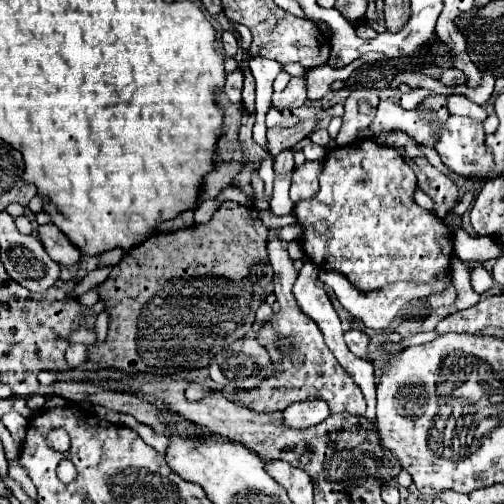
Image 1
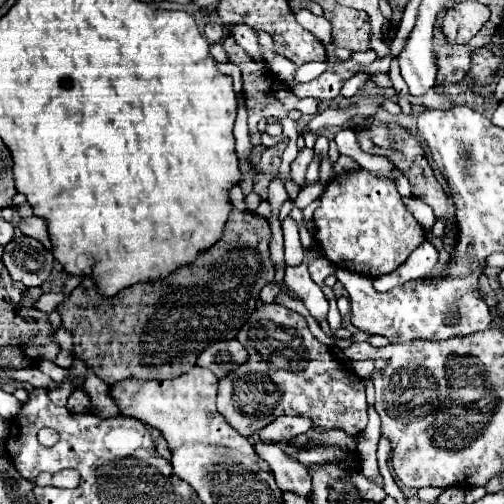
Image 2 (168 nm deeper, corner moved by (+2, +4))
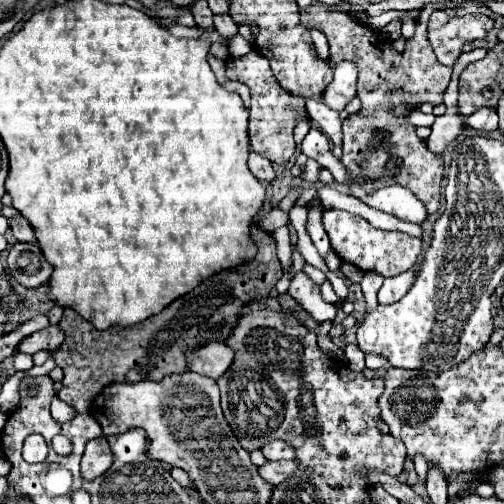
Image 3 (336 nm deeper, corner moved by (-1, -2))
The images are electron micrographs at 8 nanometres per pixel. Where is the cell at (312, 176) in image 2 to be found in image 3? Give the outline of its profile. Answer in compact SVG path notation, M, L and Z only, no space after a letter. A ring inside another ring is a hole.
M314 196L312 206L308 206L308 222L306 222L306 232L310 234L312 244L316 246L318 254L320 254L320 256L326 256L332 248L330 248L330 242L328 242L326 230L324 230L324 226L322 226L322 212L324 212L324 208L320 206L320 198L318 198L318 196Z

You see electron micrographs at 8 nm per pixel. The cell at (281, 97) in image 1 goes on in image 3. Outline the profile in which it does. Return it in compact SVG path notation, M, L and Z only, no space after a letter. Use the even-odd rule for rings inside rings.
M342 60L334 64L334 78L328 84L328 88L322 92L320 102L324 102L332 110L344 110L344 106L356 96L356 76L358 66L350 60Z

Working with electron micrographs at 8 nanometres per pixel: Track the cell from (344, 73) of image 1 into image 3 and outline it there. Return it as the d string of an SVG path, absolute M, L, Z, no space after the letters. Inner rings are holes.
M250 52L246 56L234 58L230 56L226 60L226 76L230 80L238 80L244 82L250 88L252 94L252 106L250 106L250 146L262 154L264 158L268 158L274 164L286 164L292 154L295 153L296 143L294 140L294 126L304 120L308 122L310 116L304 108L304 98L302 96L294 96L290 92L286 92L278 80L274 78L274 72L270 68L270 62L266 60L266 56L262 56L260 52Z

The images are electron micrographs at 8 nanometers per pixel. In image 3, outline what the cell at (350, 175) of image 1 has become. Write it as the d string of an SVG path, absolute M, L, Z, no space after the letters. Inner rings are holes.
M324 210L324 230L330 236L332 250L340 256L340 260L356 266L362 272L378 272L382 276L398 276L410 270L418 256L424 252L424 244L420 238L408 236L398 230L378 230L372 228L364 218L344 212L344 210Z

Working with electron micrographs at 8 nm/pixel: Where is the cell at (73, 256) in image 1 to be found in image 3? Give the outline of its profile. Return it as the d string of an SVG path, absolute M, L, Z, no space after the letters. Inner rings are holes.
M24 216L12 218L12 220L10 220L10 228L12 228L14 238L16 238L18 242L36 242L34 228L30 226L30 222L28 222Z

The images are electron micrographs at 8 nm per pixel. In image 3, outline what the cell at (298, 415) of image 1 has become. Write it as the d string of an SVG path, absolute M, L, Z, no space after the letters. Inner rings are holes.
M272 440L262 446L262 452L268 460L290 460L296 456L296 448L284 440Z

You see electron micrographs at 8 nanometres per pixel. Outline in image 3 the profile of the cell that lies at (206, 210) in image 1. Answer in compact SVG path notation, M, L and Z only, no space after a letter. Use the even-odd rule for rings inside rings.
M274 208L274 210L270 210L270 212L266 214L266 218L260 218L256 224L258 224L262 230L266 230L266 232L274 232L276 228L286 226L286 222L288 222L288 214L282 212L282 210L278 210L278 208Z

